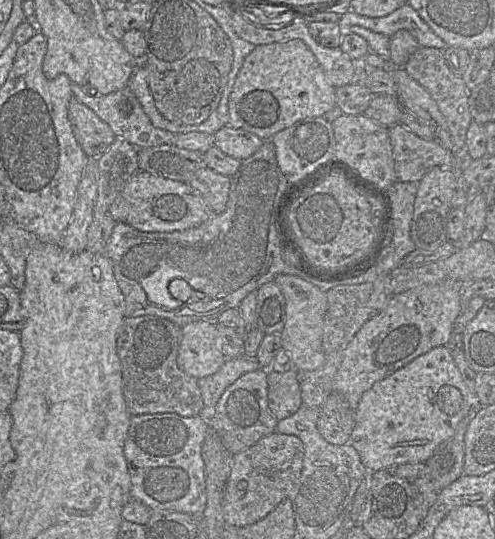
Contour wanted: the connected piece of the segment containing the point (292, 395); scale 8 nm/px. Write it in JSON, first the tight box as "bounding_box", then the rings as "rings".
{"bounding_box":[267,369,301,420],"rings":[[[296,369],[282,373],[268,371],[267,387],[268,408],[276,420],[290,417],[301,407],[301,391]]]}

